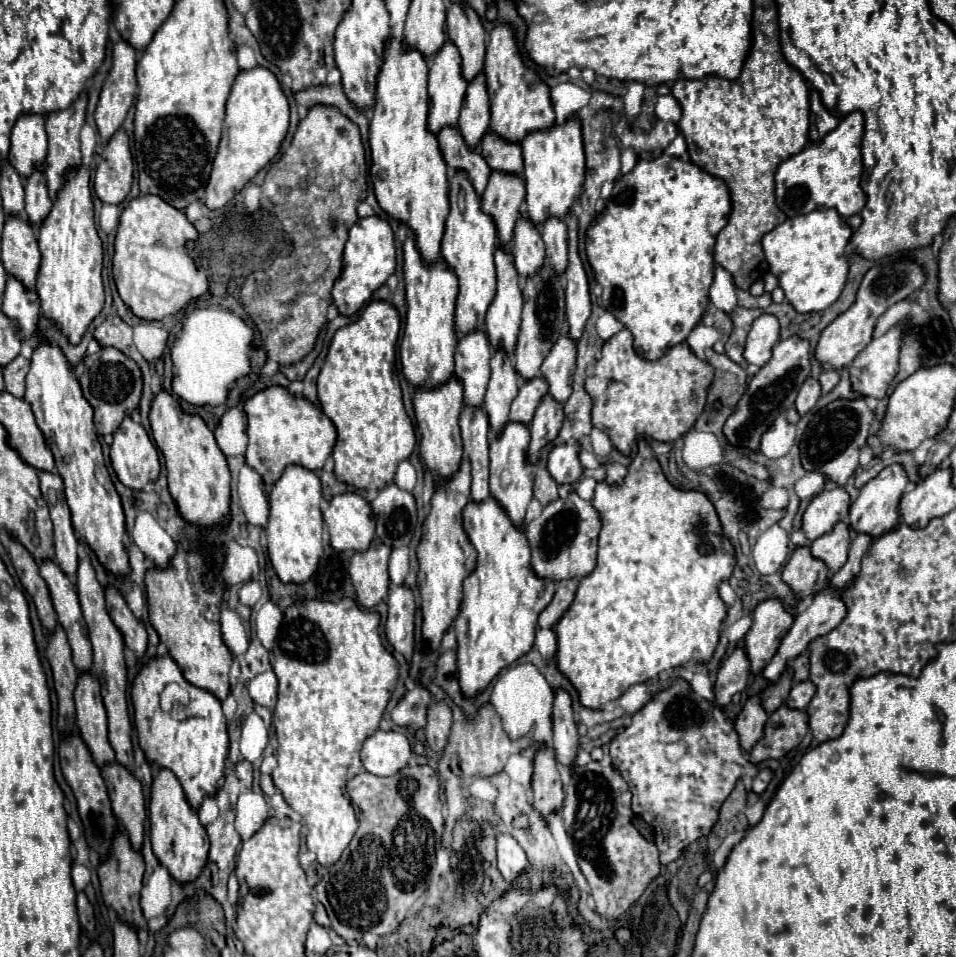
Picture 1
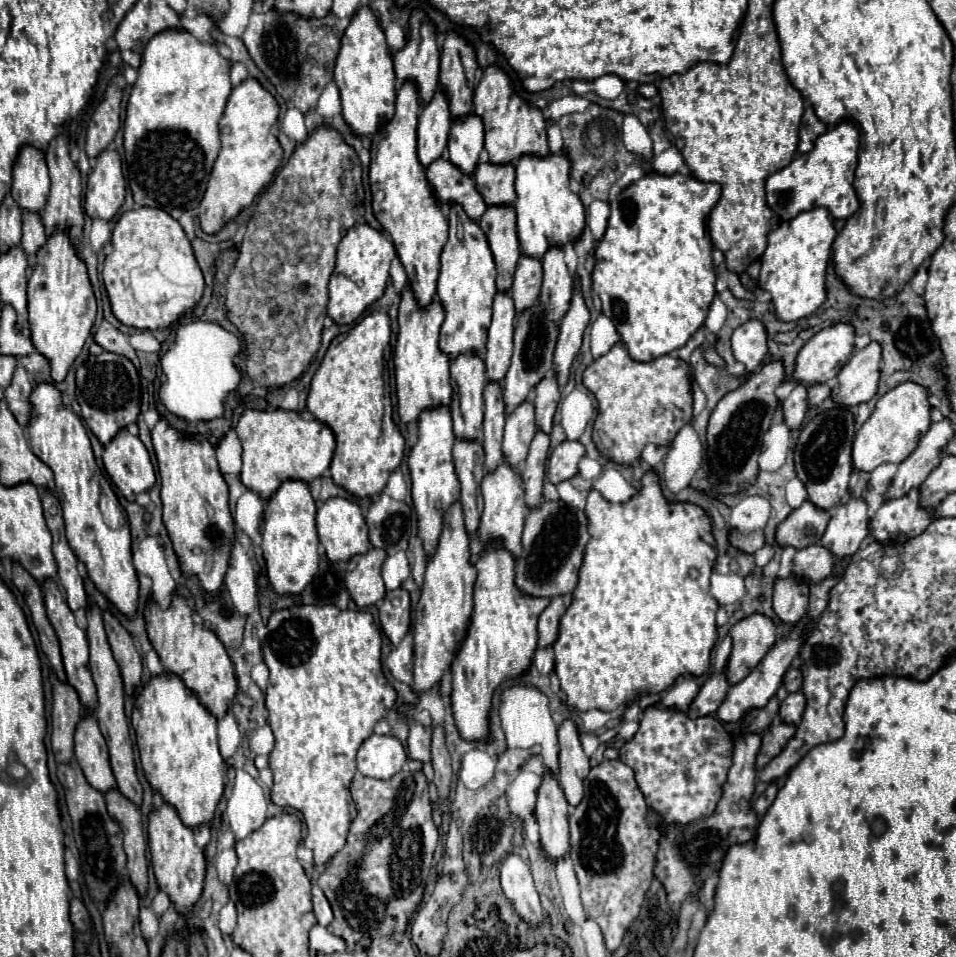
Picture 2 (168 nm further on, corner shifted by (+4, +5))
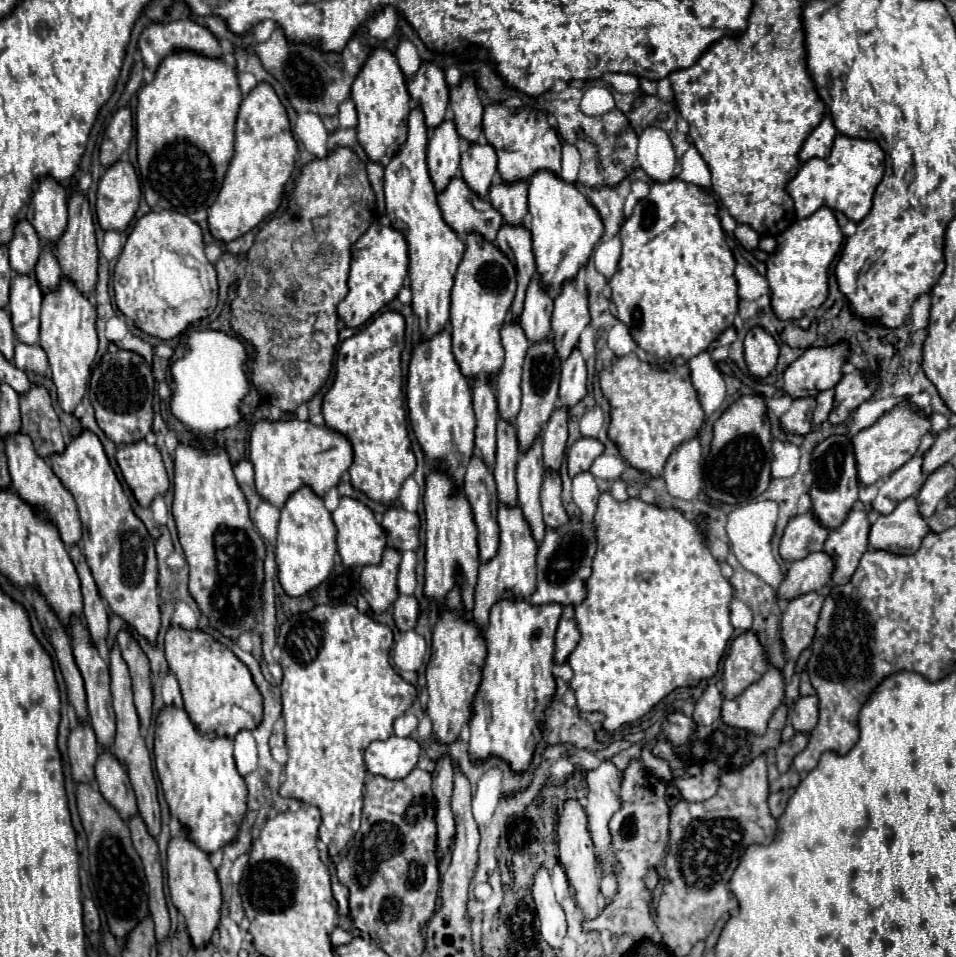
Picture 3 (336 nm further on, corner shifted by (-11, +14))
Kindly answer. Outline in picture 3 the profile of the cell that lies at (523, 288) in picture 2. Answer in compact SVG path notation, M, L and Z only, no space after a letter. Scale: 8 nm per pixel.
M534 276L526 290L526 302L520 316L520 326L532 344L550 338L552 334L550 316L552 316L552 296L546 294L544 286L540 284L540 278Z

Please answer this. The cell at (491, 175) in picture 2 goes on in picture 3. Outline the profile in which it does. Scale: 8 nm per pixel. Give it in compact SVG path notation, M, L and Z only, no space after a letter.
M526 182L516 184L498 184L492 186L488 200L502 214L504 222L510 226L522 226L528 214L528 198L526 198Z

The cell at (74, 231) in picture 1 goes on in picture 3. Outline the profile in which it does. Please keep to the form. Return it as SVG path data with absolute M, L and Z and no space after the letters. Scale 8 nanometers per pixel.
M60 280L60 286L52 294L44 294L42 316L40 316L40 346L48 356L52 382L58 392L58 406L72 414L76 406L82 402L86 384L90 378L90 366L96 358L98 336L96 336L96 308L84 298L76 286L68 280Z

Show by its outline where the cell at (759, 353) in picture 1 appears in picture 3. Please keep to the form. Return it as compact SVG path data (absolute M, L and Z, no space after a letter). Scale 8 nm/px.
M756 326L744 340L744 358L752 376L766 378L776 366L778 344L766 330Z

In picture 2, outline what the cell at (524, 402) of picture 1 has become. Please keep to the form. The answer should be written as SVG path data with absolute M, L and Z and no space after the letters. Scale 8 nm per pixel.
M523 401L515 411L507 415L505 437L503 437L503 453L509 463L515 467L525 461L529 451L529 443L537 431L535 425L535 407L531 401Z

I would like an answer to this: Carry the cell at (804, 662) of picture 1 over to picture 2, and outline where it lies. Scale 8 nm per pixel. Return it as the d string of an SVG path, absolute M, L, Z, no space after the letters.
M791 667L787 673L785 673L785 679L783 679L783 685L789 693L793 691L799 691L801 689L801 683L803 683L803 675L801 675L801 669L799 667Z

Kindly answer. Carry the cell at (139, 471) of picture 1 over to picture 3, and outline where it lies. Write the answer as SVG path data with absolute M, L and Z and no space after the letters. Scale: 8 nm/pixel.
M144 440L120 446L116 452L116 462L124 482L142 508L148 508L156 496L166 494L170 480L156 446L150 446Z

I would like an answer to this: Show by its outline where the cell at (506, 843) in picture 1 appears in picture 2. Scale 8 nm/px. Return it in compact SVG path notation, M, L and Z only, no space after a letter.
M509 853L501 863L501 887L507 899L513 901L515 911L529 923L537 925L543 919L539 895L533 885L529 865L515 853Z

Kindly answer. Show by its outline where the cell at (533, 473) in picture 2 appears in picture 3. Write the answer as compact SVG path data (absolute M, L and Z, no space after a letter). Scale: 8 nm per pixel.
M546 474L544 476L544 484L542 484L542 492L540 492L540 500L542 500L542 516L544 516L544 524L552 530L562 528L564 524L568 524L568 514L562 506L560 500L560 492L562 492L562 480L558 474Z

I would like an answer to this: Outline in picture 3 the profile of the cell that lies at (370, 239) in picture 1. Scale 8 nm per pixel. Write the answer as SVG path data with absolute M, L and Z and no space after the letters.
M378 222L372 224L364 232L364 236L352 246L348 296L338 304L338 318L350 328L366 324L376 312L380 312L380 308L384 308L398 296L406 274L408 274L408 244L404 242L404 236L392 226L380 226Z

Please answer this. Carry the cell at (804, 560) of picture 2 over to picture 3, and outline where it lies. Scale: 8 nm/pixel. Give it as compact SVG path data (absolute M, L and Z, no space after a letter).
M824 552L810 554L800 562L792 562L788 574L776 590L778 600L794 600L808 592L818 592L828 584L828 574L832 574L832 558Z

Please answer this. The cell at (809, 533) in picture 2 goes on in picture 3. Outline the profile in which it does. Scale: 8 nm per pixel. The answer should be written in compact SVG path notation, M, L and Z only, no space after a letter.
M812 512L792 518L788 522L782 542L780 542L780 556L786 562L796 562L806 558L812 552L820 552L826 542L828 530L816 522Z

